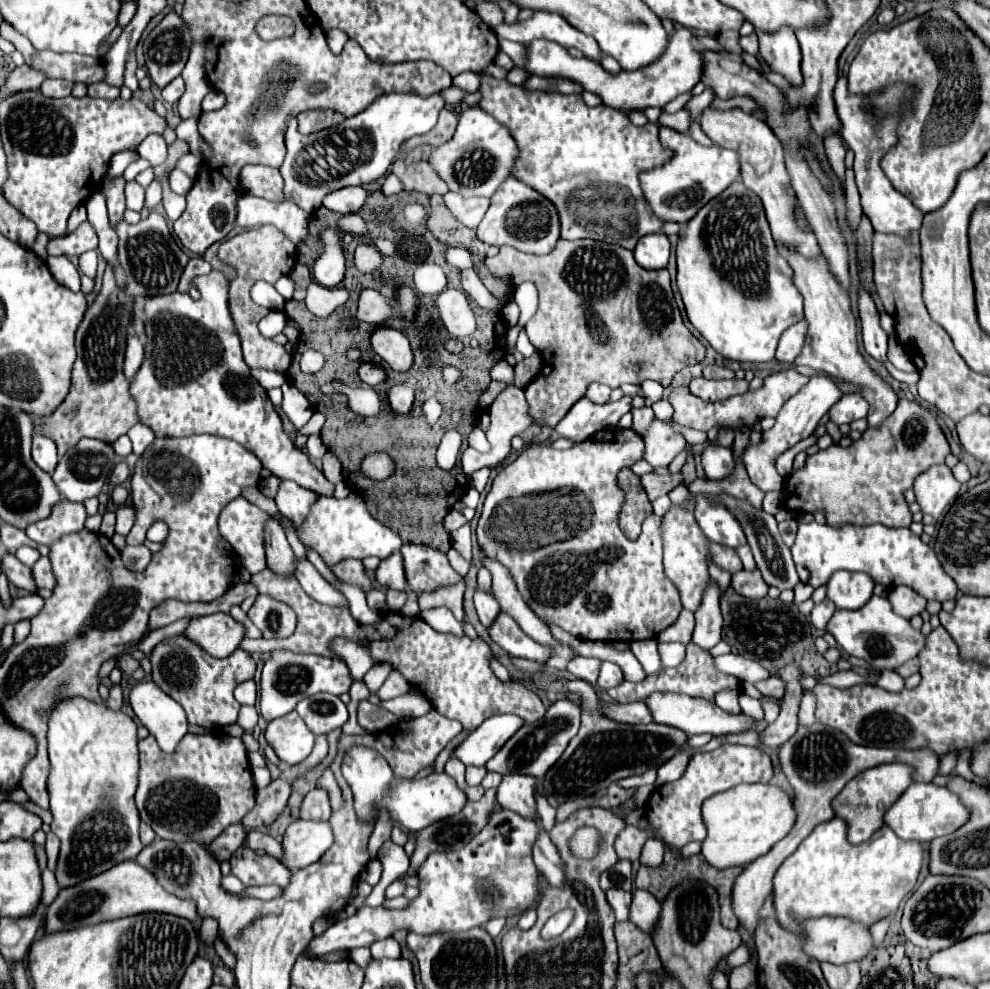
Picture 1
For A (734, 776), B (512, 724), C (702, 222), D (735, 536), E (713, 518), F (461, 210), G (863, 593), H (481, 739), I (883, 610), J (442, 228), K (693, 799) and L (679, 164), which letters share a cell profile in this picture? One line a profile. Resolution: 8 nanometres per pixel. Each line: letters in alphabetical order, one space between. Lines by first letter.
A K
B H
C
D E
F
G
I
J
L

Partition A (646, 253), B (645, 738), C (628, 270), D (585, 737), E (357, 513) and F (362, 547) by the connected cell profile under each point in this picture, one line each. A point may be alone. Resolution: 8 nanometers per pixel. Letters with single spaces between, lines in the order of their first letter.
A
B D
C
E F

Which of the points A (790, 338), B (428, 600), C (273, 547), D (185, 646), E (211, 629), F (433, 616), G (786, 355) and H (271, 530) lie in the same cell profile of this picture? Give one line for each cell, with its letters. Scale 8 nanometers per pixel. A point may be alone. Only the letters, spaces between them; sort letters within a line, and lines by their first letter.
A G
B
C H
D
E
F

